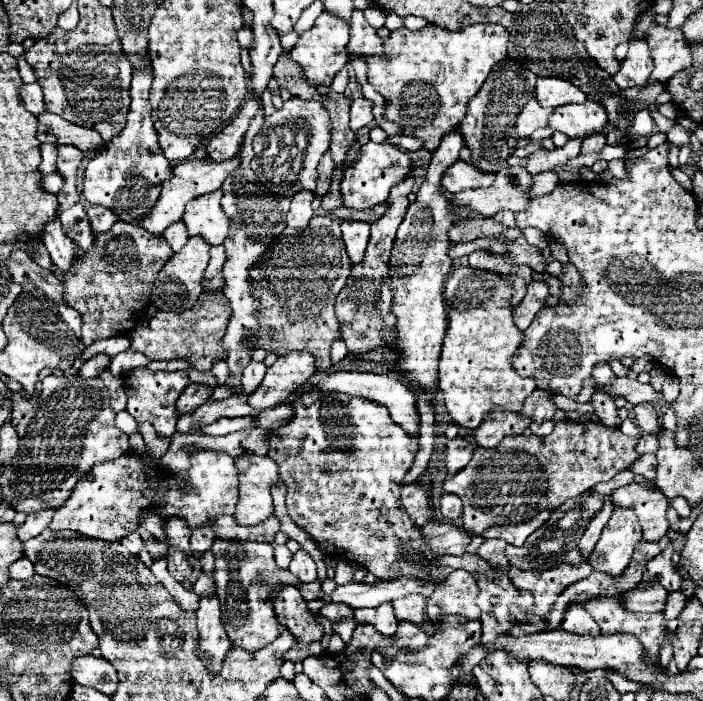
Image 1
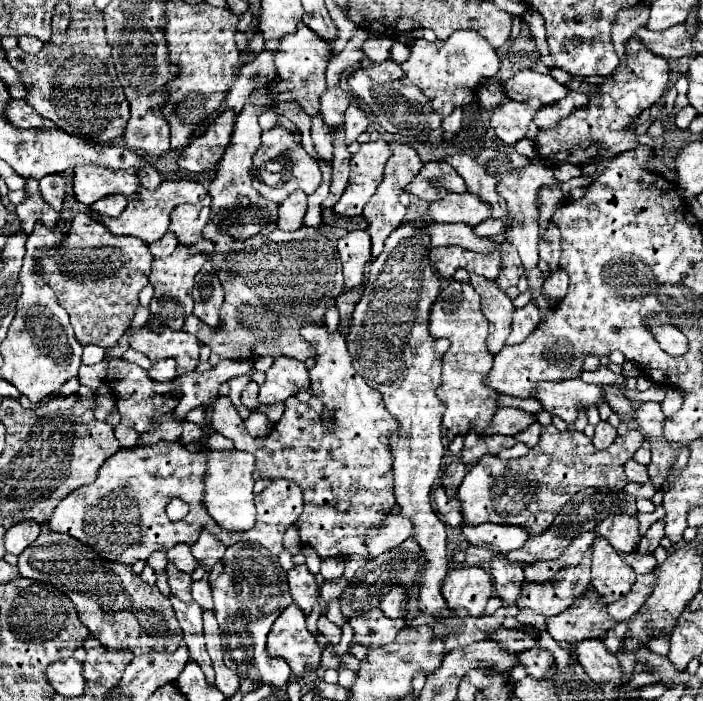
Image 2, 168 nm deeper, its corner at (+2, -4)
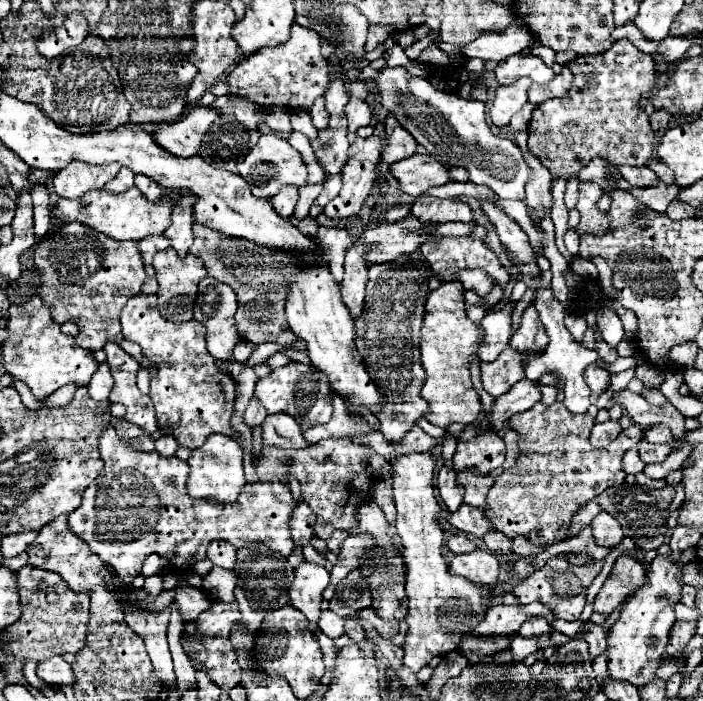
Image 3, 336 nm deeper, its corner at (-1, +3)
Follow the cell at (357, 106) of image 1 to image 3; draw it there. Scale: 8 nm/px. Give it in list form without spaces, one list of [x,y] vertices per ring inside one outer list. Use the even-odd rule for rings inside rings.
[[[350,97],[348,105],[346,105],[346,119],[348,119],[348,131],[356,131],[358,127],[362,125],[370,125],[370,107],[356,99],[356,97]]]

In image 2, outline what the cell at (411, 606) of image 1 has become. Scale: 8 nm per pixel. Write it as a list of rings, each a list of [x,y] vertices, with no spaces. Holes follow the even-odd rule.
[[[393,588],[381,602],[381,610],[385,612],[387,618],[403,618],[405,616],[405,610],[403,606],[407,604],[409,596],[403,588]]]

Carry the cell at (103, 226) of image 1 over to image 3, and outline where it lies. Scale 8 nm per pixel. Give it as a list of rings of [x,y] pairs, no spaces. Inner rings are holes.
[[[122,167],[118,177],[114,181],[110,181],[110,185],[104,185],[106,189],[110,189],[112,193],[122,193],[122,191],[128,191],[130,187],[134,187],[134,171],[132,169],[126,169]]]

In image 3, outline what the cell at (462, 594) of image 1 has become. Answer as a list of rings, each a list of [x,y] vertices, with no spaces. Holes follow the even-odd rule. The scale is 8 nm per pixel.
[[[484,549],[454,555],[450,563],[450,573],[466,577],[474,585],[494,585],[498,579],[498,569],[500,569],[498,557]]]

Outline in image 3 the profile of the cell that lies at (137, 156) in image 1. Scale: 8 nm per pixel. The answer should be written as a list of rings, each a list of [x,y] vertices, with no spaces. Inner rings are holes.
[[[70,161],[54,177],[54,191],[64,199],[78,199],[90,189],[102,189],[120,171],[120,165],[88,165],[82,161]]]

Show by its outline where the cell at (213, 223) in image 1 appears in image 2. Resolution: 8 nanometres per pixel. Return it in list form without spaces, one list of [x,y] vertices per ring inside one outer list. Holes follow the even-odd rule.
[[[211,196],[203,198],[197,204],[181,204],[171,212],[171,232],[175,232],[179,244],[193,244],[195,250],[205,252],[207,256],[215,250],[215,244],[203,238],[203,228],[211,220]]]

